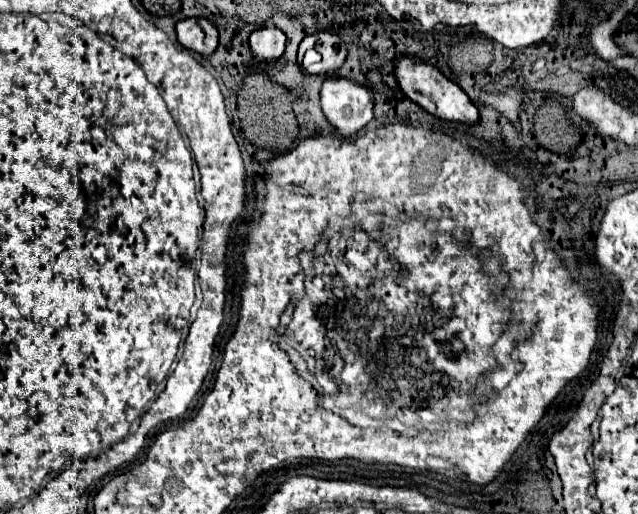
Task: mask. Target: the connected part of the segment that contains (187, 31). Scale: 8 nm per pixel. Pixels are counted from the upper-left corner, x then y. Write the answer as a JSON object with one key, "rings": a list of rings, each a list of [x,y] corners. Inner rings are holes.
{"rings":[[[204,17],[180,19],[176,23],[176,33],[178,33],[178,41],[186,49],[196,51],[202,57],[212,55],[216,51],[216,47],[218,47],[218,31]]]}

